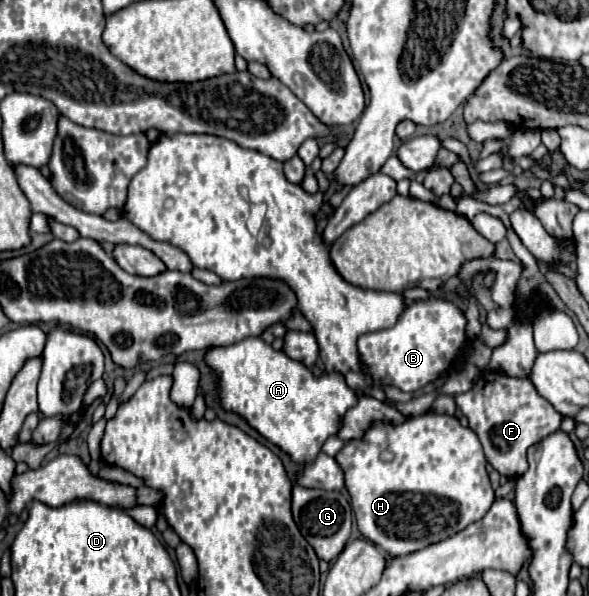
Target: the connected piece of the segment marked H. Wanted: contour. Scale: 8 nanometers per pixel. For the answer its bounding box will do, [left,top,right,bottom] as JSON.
[335,411,495,557]

